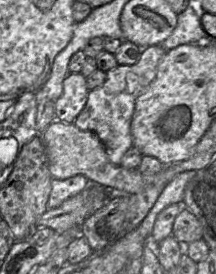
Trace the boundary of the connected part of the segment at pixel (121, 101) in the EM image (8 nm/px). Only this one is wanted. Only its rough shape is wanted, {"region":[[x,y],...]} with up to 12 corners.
{"region":[[145,47],[89,91],[73,121],[97,135],[120,165],[133,146],[136,99],[166,52]]}

